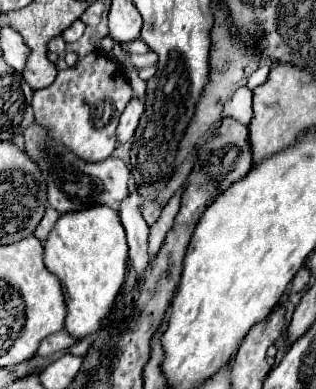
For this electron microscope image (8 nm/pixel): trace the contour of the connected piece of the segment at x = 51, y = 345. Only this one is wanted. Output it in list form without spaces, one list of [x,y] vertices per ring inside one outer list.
[[[61,329],[59,333],[45,337],[45,339],[41,341],[41,345],[39,345],[37,353],[39,353],[41,357],[49,357],[49,355],[53,355],[53,353],[67,351],[73,343],[75,343],[75,339],[73,339],[65,329]]]

